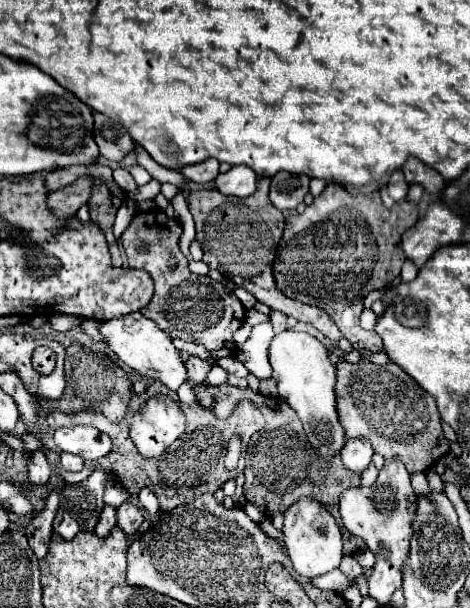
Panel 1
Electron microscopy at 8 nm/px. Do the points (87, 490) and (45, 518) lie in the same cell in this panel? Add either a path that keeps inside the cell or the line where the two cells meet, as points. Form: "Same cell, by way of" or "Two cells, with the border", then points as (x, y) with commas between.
Two cells, with the border (54, 532), (53, 524), (55, 521), (56, 513), (59, 509), (59, 504), (61, 504), (61, 498), (63, 498), (63, 488)

